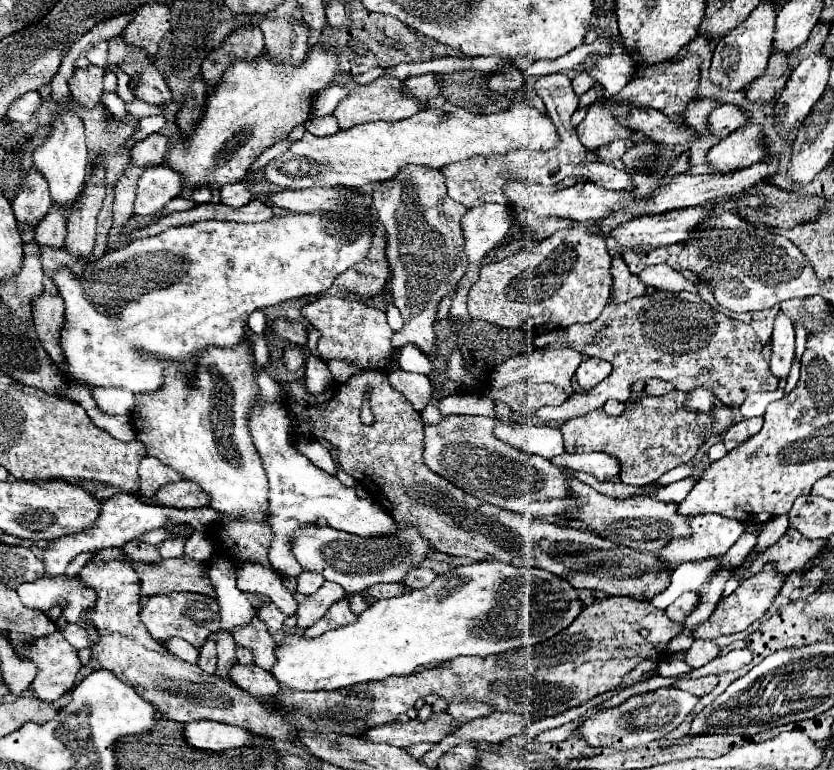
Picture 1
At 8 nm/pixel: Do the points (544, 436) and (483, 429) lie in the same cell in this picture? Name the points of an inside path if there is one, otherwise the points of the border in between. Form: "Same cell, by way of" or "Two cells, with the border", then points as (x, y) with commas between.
Two cells, with the border (494, 416), (498, 421), (498, 425), (494, 428), (494, 436), (499, 441), (523, 450), (529, 455), (538, 455), (551, 460)

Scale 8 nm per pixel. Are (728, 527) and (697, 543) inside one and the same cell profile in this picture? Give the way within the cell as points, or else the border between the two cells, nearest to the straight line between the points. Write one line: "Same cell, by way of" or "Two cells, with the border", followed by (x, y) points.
Same cell, by way of (713, 536)

